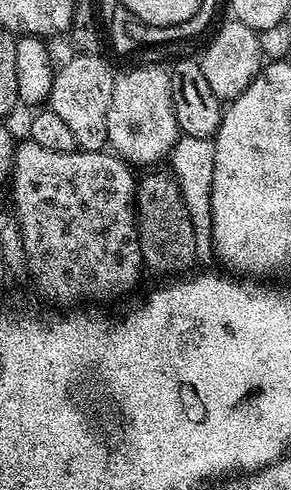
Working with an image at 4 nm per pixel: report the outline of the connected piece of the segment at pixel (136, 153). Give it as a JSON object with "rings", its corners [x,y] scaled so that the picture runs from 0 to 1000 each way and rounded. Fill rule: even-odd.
{"rings":[[[481,133],[471,141],[440,141],[430,149],[419,145],[399,149],[399,159],[392,161],[392,194],[378,202],[378,227],[368,235],[368,259],[371,259],[371,296],[392,306],[402,320],[412,320],[426,329],[440,331],[443,339],[471,341],[467,337],[509,337],[502,341],[536,341],[546,339],[550,327],[564,329],[567,322],[588,314],[591,304],[601,300],[608,282],[619,280],[622,269],[605,249],[605,237],[598,235],[598,210],[591,208],[591,159],[584,155],[581,143],[546,141],[536,133]]]}

